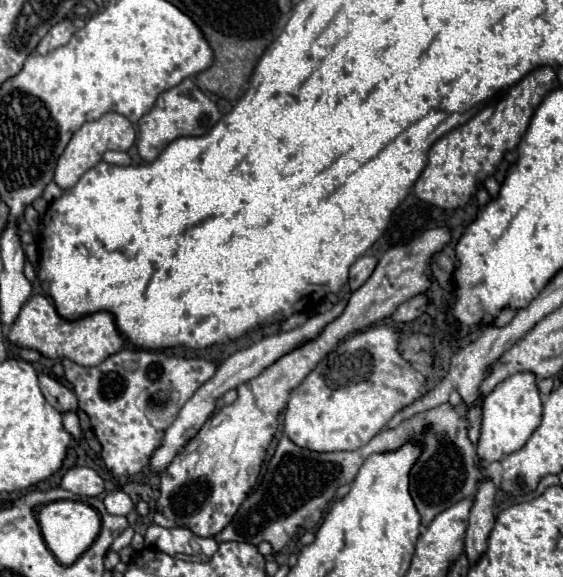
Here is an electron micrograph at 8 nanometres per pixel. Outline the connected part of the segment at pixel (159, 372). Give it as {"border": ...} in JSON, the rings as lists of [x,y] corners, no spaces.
{"border":[[[124,348],[92,368],[78,366],[70,360],[62,360],[62,366],[66,380],[72,384],[74,394],[78,396],[78,406],[90,418],[90,424],[102,444],[102,458],[112,474],[142,472],[148,466],[150,456],[160,446],[162,436],[172,422],[172,420],[152,422],[140,412],[140,408],[136,406],[136,398],[144,388],[160,380],[160,376],[166,376],[166,380],[170,380],[170,386],[178,396],[178,406],[182,406],[216,372],[216,366],[202,358],[192,358],[192,360],[174,358],[162,352],[134,350],[134,348]]]}

